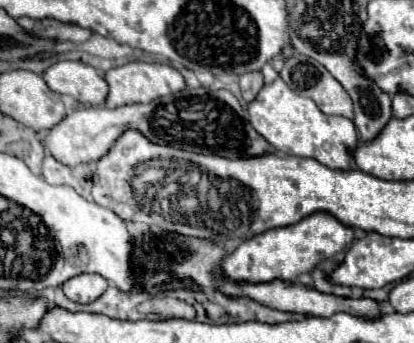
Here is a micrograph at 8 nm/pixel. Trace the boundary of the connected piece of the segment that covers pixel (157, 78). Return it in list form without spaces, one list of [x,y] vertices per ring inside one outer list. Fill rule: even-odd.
[[[133,61],[133,63],[107,71],[105,81],[109,83],[109,95],[105,101],[107,107],[123,107],[123,105],[131,105],[131,103],[151,103],[157,97],[171,95],[171,93],[183,91],[187,87],[185,77],[177,69],[173,69],[169,65],[141,63],[141,61]]]

